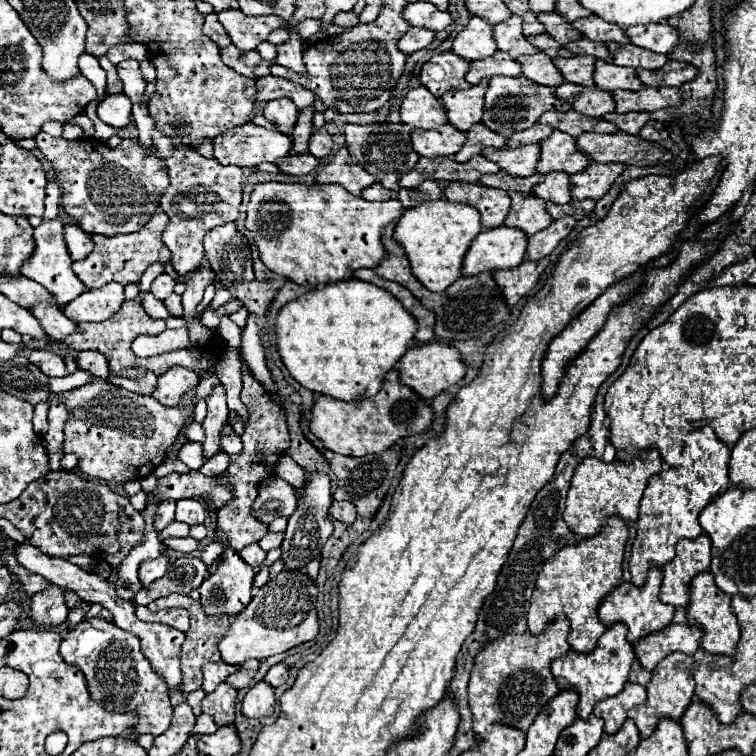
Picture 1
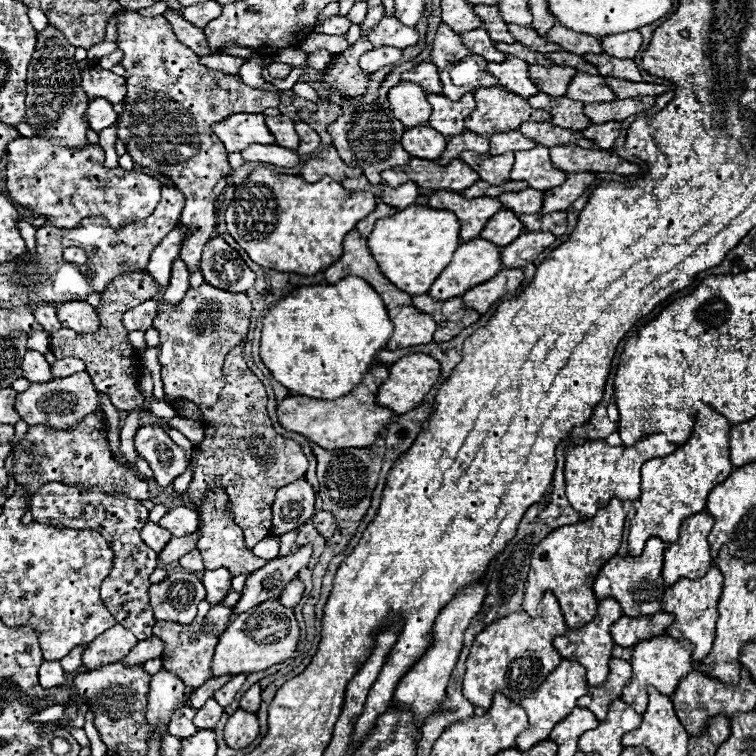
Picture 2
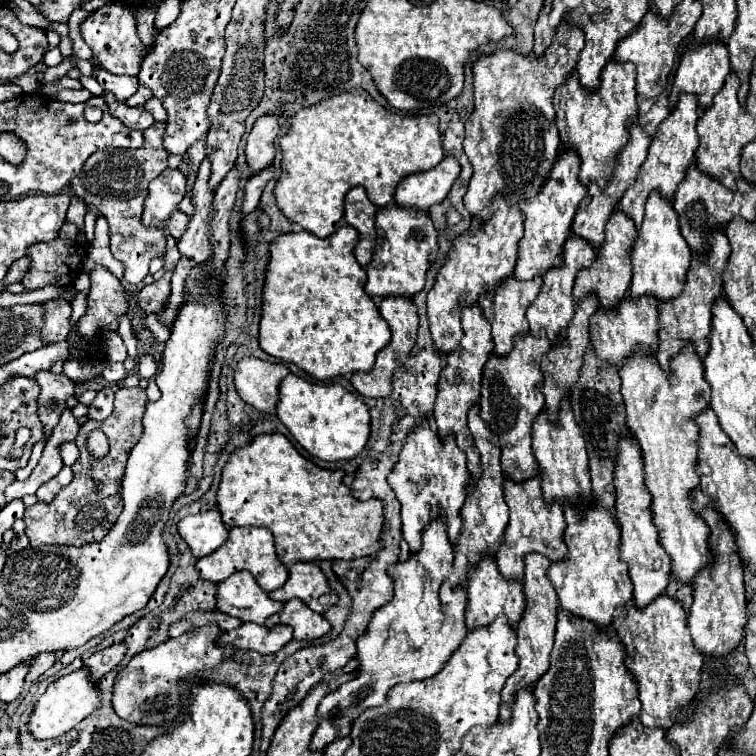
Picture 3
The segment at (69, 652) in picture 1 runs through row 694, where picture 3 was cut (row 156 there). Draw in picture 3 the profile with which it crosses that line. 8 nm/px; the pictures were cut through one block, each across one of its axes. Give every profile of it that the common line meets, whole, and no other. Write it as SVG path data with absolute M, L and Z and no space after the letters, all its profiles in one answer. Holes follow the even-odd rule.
M154 122L144 132L142 148L92 154L82 172L70 182L74 194L106 218L112 256L124 264L124 280L130 286L138 286L144 280L152 258L166 254L166 234L160 232L160 228L148 228L142 224L142 206L148 196L148 184L168 168L168 152L162 144L164 130L166 124Z

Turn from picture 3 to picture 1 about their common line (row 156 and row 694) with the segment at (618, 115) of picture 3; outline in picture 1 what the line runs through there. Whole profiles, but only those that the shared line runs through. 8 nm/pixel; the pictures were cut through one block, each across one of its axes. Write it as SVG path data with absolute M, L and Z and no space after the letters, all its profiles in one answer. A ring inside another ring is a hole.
M612 624L608 626L608 630L600 636L596 648L588 654L580 654L570 650L568 654L552 660L552 674L558 680L560 690L576 690L580 694L580 702L578 702L578 716L584 720L592 714L592 708L596 702L616 696L622 692L624 684L628 682L628 672L630 666L634 662L634 654L632 654L632 646L626 640L626 628L624 624Z

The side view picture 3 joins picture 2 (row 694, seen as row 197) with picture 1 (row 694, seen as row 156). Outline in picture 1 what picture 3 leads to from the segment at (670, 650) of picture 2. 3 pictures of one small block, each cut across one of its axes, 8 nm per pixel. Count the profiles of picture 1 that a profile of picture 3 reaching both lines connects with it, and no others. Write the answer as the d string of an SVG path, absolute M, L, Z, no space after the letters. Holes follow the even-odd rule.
M672 652L670 656L666 656L664 660L660 660L660 664L656 666L656 670L652 672L652 678L646 686L648 698L644 704L638 704L638 708L628 710L628 718L632 718L642 734L642 738L652 736L652 732L656 730L658 718L660 716L668 716L672 720L680 720L682 712L686 710L686 706L692 702L694 698L694 676L692 676L692 668L694 668L694 658L684 654L684 652Z

